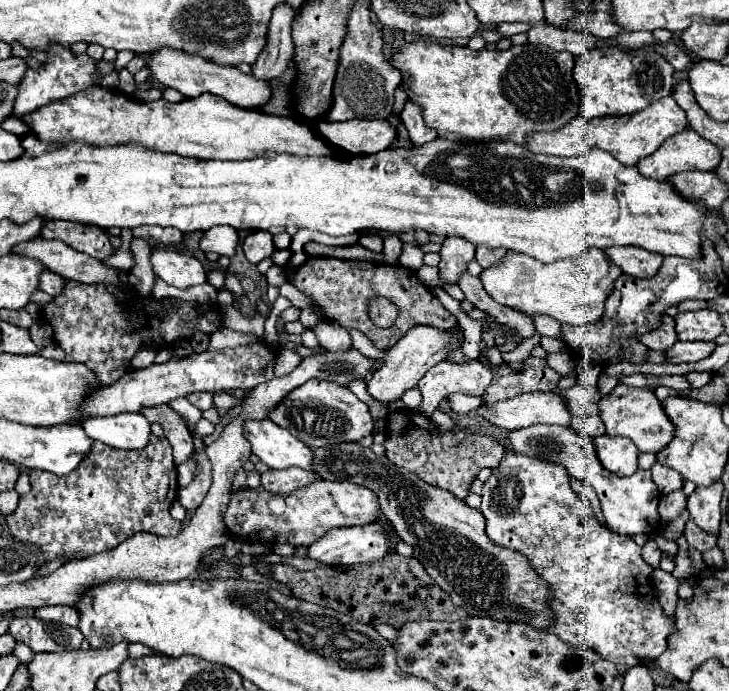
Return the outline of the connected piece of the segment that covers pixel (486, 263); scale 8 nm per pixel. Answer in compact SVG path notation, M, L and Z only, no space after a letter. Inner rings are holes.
M476 246L476 262L486 270L486 268L492 268L496 264L502 262L502 258L506 256L508 250L504 248L496 248L496 250L490 250L490 248L484 248L484 246Z

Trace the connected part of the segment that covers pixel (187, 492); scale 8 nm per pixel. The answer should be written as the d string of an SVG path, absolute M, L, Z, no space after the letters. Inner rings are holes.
M194 452L194 456L196 456L196 460L200 464L198 474L196 474L196 478L194 478L194 482L190 486L180 488L180 492L178 492L178 500L186 510L196 510L202 504L202 500L204 500L208 488L210 488L210 482L212 482L210 462L204 456L204 452Z

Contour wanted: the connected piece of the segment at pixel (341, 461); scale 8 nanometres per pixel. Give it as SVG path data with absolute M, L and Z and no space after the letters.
M356 442L316 448L314 470L324 480L350 480L374 490L378 494L382 514L392 524L400 540L414 548L414 558L420 560L432 580L436 580L436 584L450 594L452 602L464 608L470 616L488 616L500 622L522 622L536 630L544 630L548 628L548 624L552 624L552 610L548 604L548 596L552 596L552 590L548 590L548 584L544 584L544 580L536 576L536 570L528 564L528 560L524 560L524 556L512 552L510 548L500 548L488 540L486 522L480 510L470 508L466 502L452 496L452 492L420 480L416 474L388 462L386 456L376 456L370 448L362 448Z

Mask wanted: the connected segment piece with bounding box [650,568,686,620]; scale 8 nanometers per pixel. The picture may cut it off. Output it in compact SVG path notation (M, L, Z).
M656 568L652 572L652 586L656 590L656 596L658 596L658 602L664 610L664 614L668 618L674 620L674 612L676 612L676 600L678 600L678 586L686 579L684 578L674 578L672 574Z

